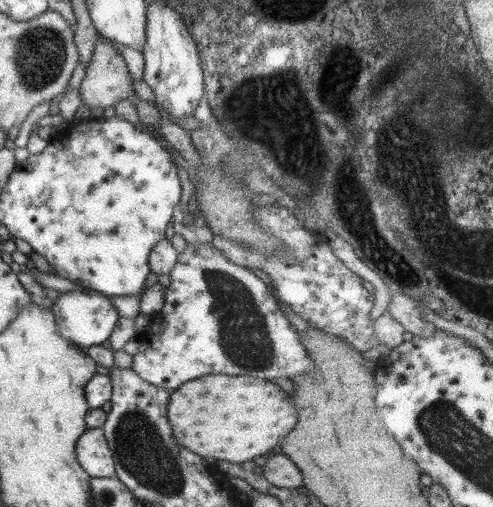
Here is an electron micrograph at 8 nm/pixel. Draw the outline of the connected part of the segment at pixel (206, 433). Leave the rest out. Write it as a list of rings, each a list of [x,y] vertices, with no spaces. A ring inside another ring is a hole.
[[[206,375],[200,379],[191,380],[181,384],[180,388],[170,392],[166,418],[172,427],[173,437],[190,452],[202,456],[202,458],[214,458],[214,460],[226,460],[226,462],[246,462],[254,456],[262,456],[270,452],[286,434],[288,424],[290,430],[296,424],[296,408],[290,402],[288,394],[282,392],[276,384],[260,380],[260,378],[248,378],[248,376]]]

